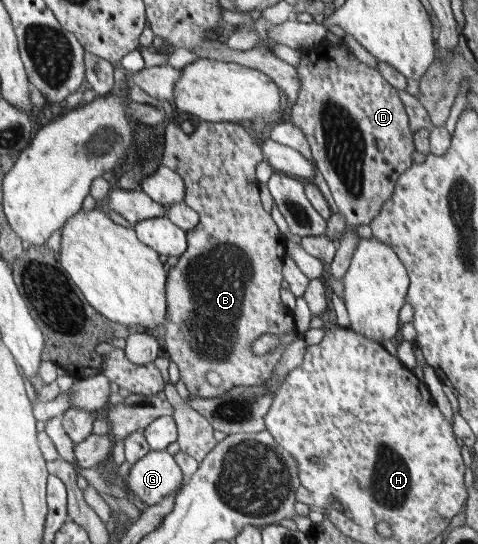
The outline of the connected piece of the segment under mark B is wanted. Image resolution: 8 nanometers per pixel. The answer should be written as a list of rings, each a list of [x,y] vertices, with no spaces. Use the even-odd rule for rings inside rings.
[[[200,121],[199,125],[195,127],[195,130],[191,134],[186,134],[179,127],[179,122],[171,122],[165,130],[164,141],[164,153],[162,155],[162,165],[175,170],[176,173],[183,178],[183,182],[186,183],[186,196],[183,199],[186,205],[189,205],[199,215],[198,225],[187,232],[187,251],[179,256],[179,260],[175,266],[170,267],[167,284],[167,301],[168,312],[164,327],[166,327],[166,351],[169,353],[170,359],[176,363],[180,371],[180,380],[182,380],[188,391],[192,396],[198,396],[201,398],[215,398],[223,396],[229,389],[238,386],[253,386],[265,383],[266,380],[271,377],[275,365],[281,360],[284,347],[278,349],[275,347],[273,351],[266,355],[258,357],[252,351],[252,343],[256,341],[261,335],[264,334],[276,334],[282,335],[288,332],[294,331],[294,317],[292,317],[291,309],[288,309],[281,298],[282,285],[282,272],[284,271],[285,263],[284,253],[286,253],[286,241],[284,236],[276,223],[272,221],[270,213],[264,211],[262,203],[260,203],[260,189],[258,189],[258,181],[256,181],[256,165],[262,161],[262,153],[260,153],[260,147],[257,143],[254,143],[254,139],[244,131],[244,127],[240,127],[240,123],[236,122],[221,122],[213,123],[210,121]]]

